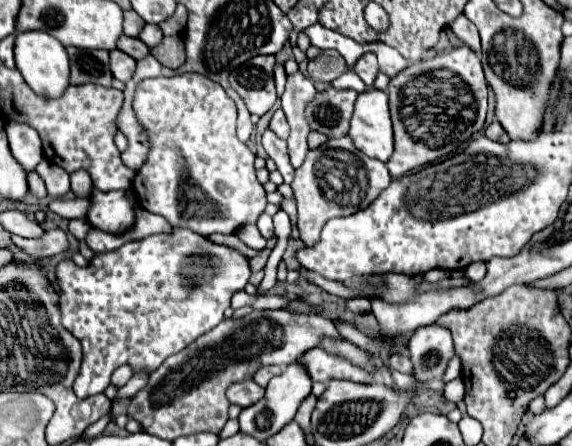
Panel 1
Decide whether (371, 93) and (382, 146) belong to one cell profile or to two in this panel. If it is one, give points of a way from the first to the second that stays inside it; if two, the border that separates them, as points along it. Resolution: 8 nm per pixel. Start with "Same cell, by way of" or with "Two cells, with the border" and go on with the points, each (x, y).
Same cell, by way of (376, 121)

